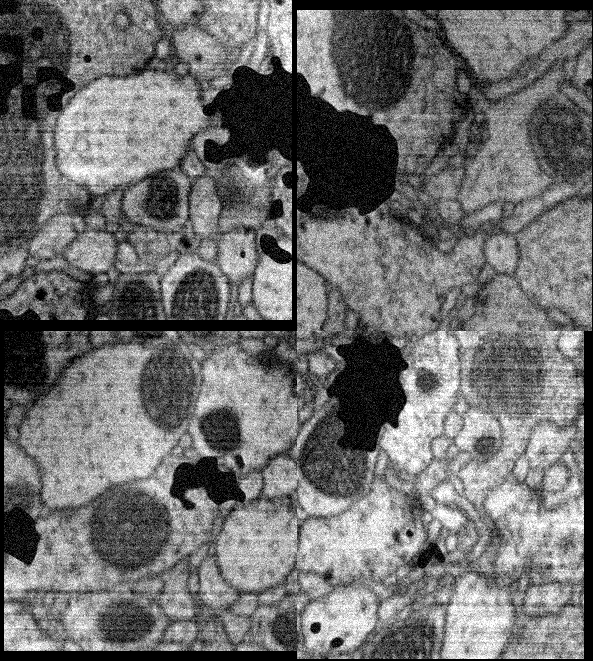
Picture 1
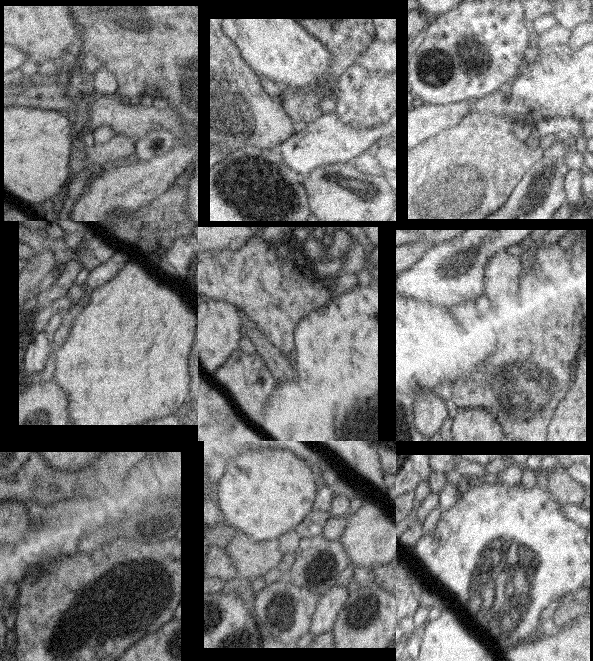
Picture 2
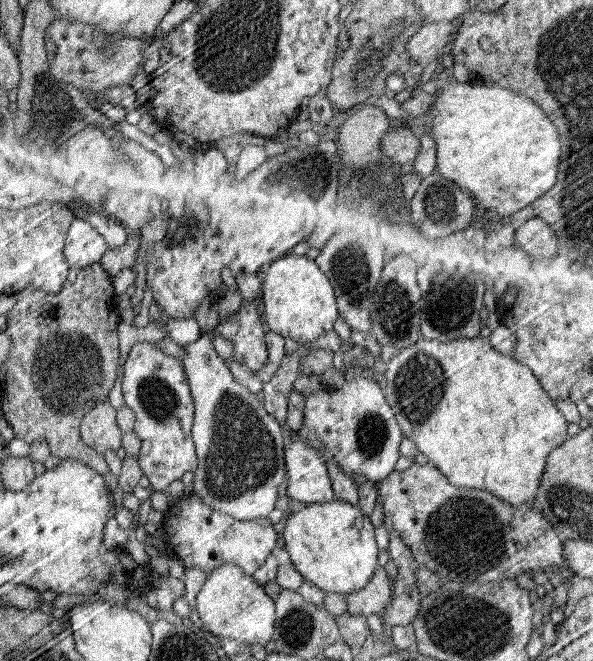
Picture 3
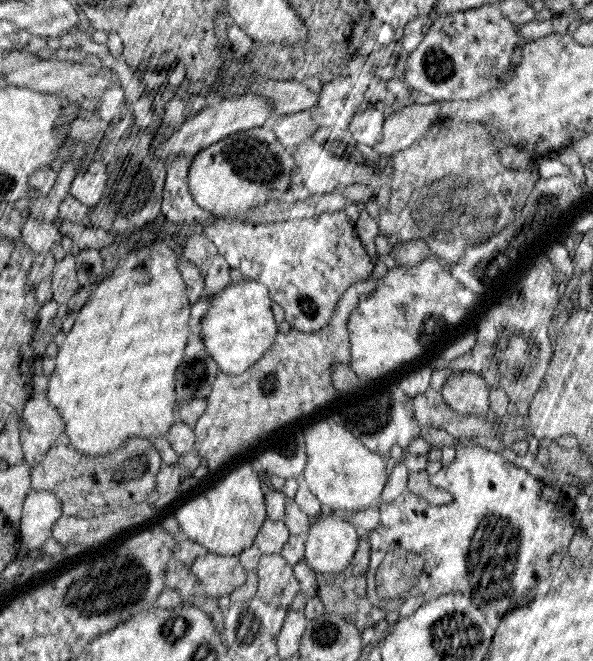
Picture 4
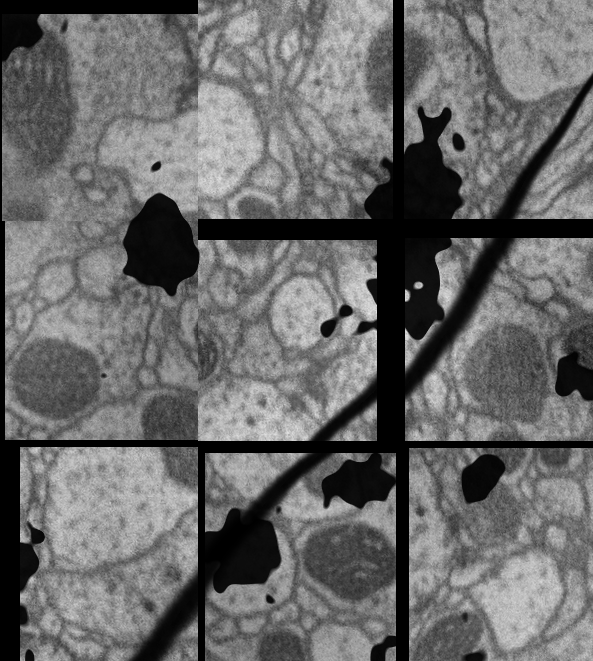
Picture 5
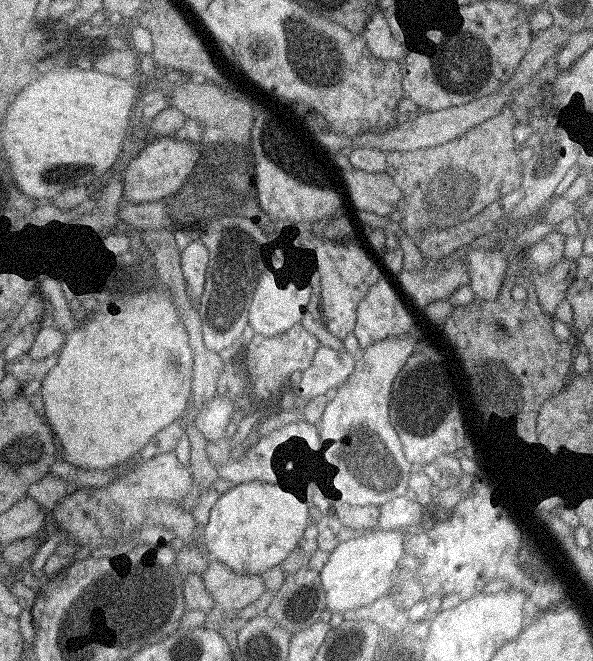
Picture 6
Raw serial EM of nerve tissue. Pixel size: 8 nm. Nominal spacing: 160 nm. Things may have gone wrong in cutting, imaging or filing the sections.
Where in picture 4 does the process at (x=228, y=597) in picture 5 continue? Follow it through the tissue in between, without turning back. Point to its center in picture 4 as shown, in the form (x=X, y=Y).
(x=219, y=500)

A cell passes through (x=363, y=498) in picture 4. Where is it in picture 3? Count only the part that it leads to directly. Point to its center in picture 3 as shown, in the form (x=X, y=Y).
(x=239, y=449)

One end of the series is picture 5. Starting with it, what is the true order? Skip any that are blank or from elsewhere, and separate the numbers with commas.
5, 1, 3, 6, 2, 4

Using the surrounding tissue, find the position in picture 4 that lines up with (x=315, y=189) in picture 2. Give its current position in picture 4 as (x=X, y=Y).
(x=330, y=165)

